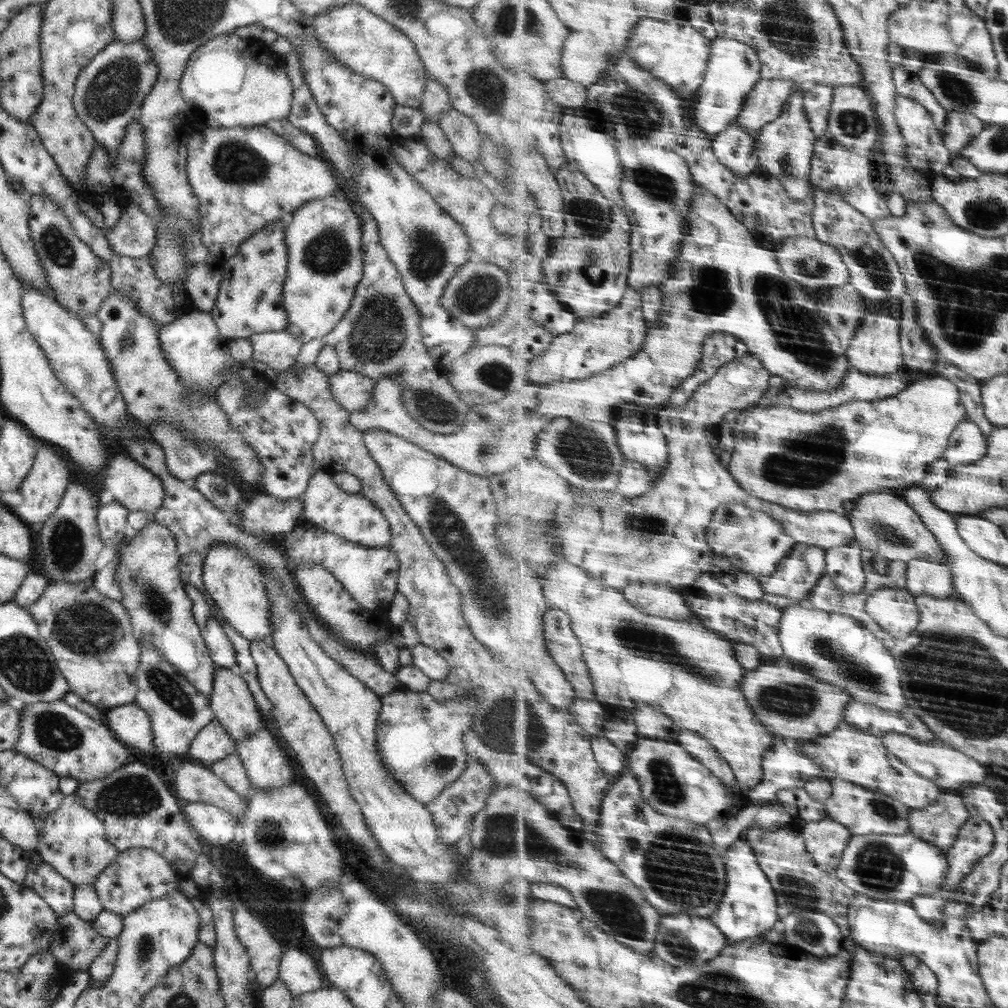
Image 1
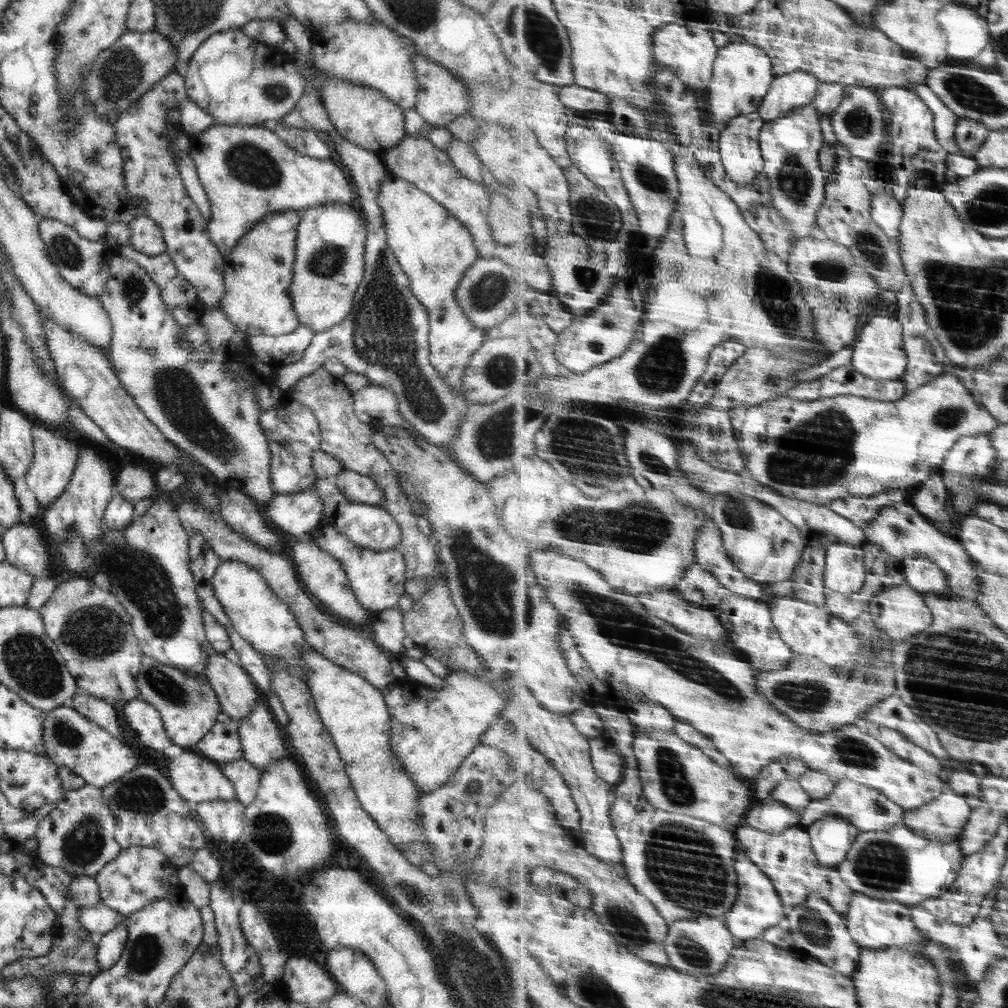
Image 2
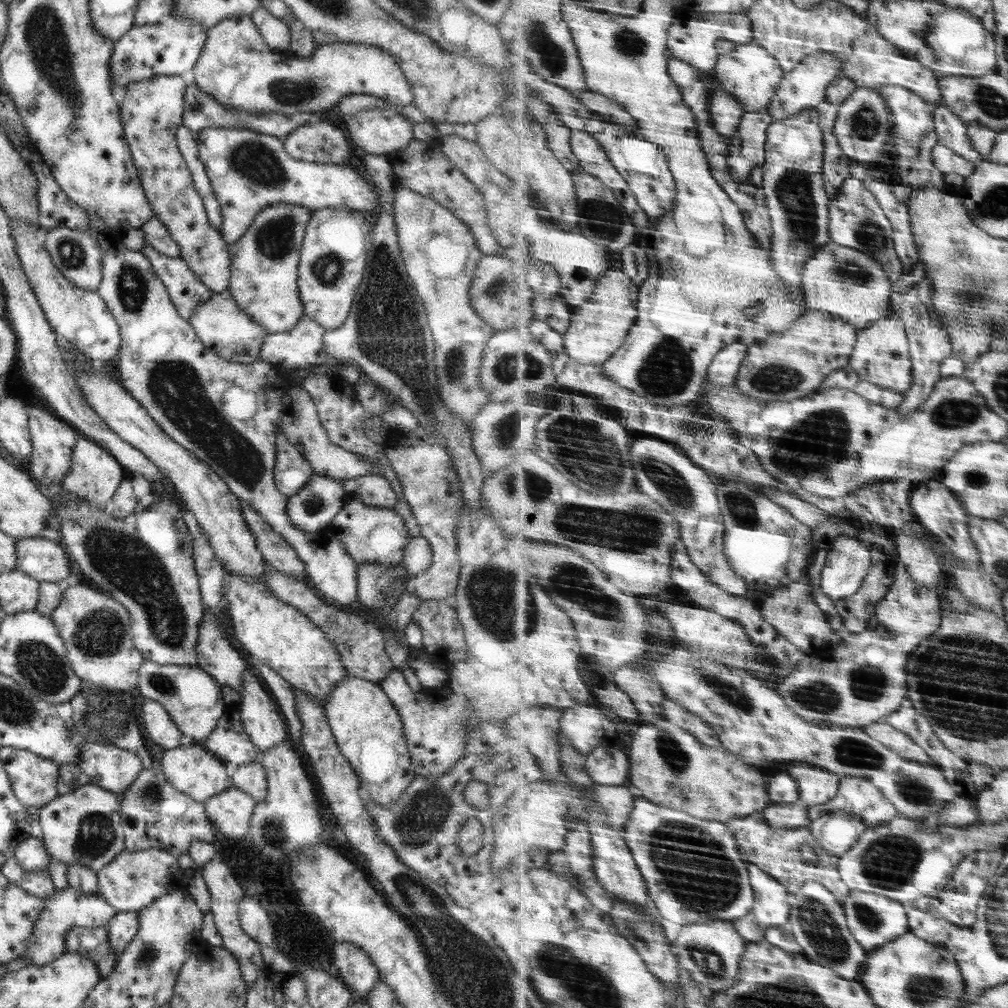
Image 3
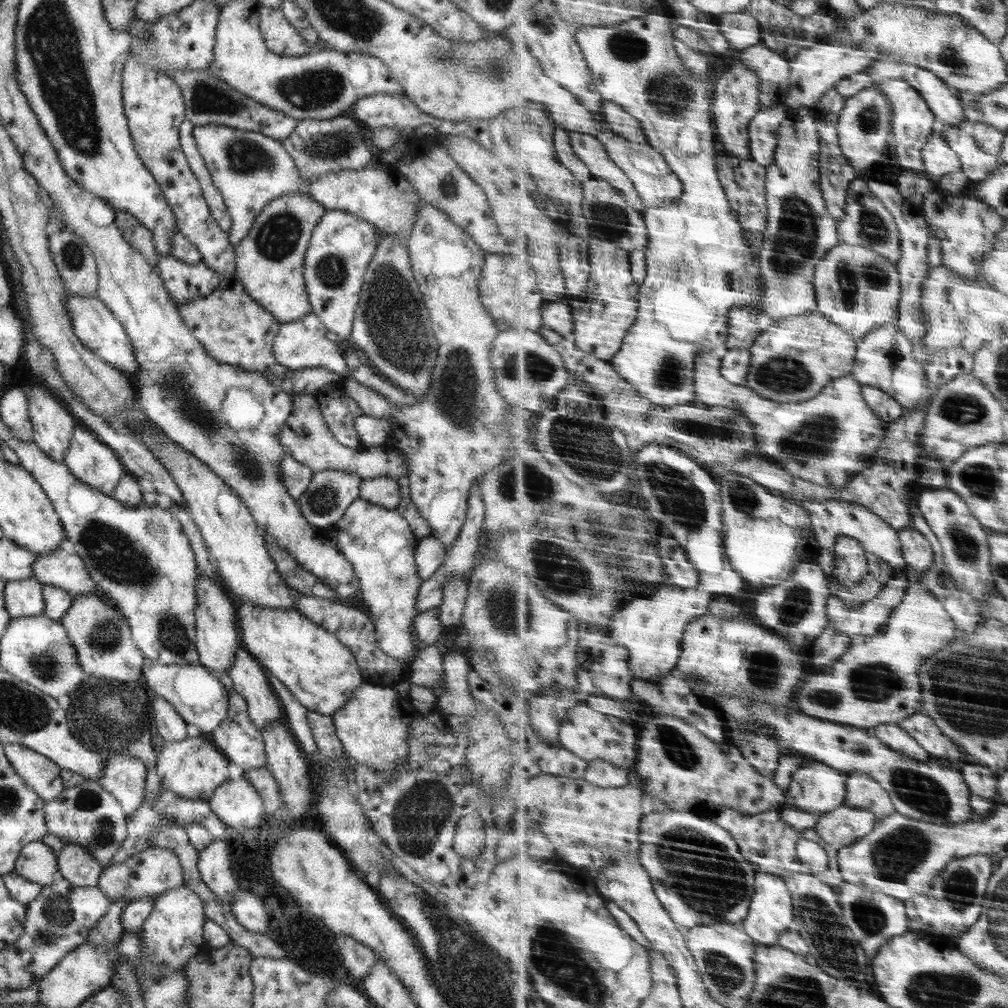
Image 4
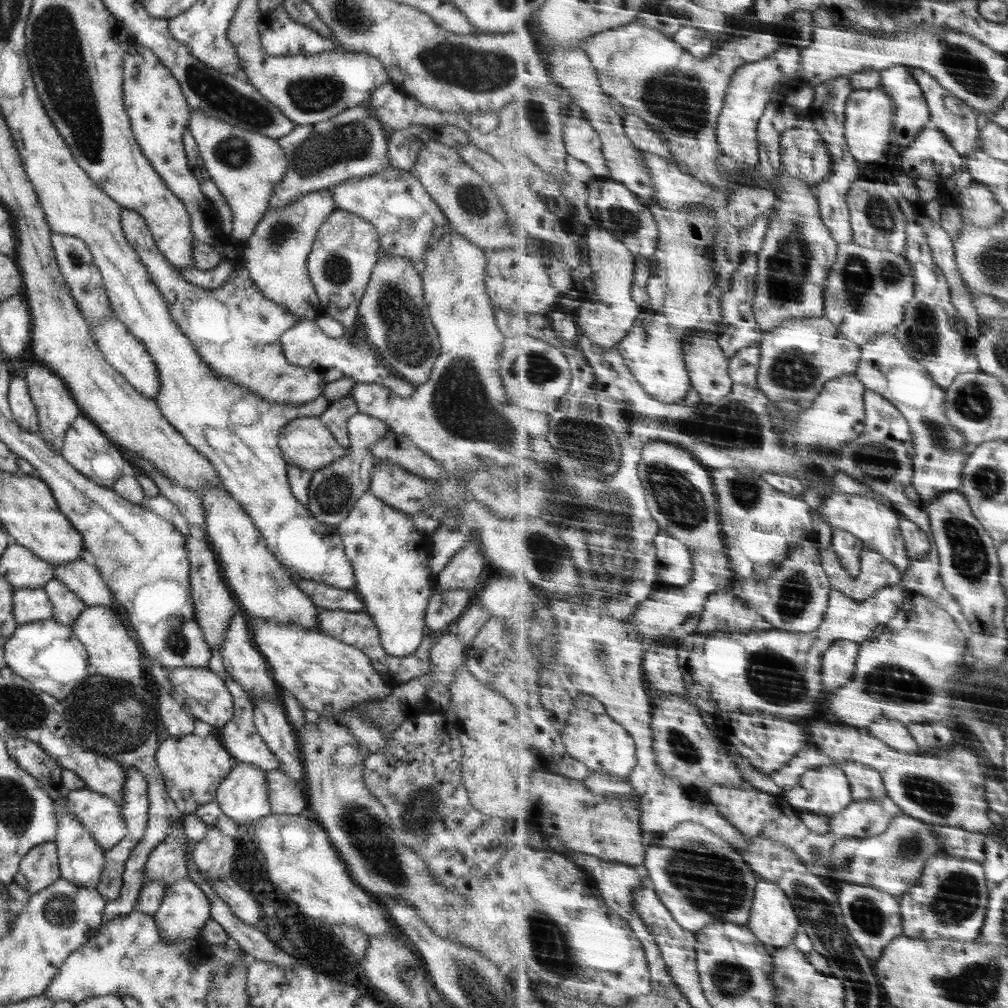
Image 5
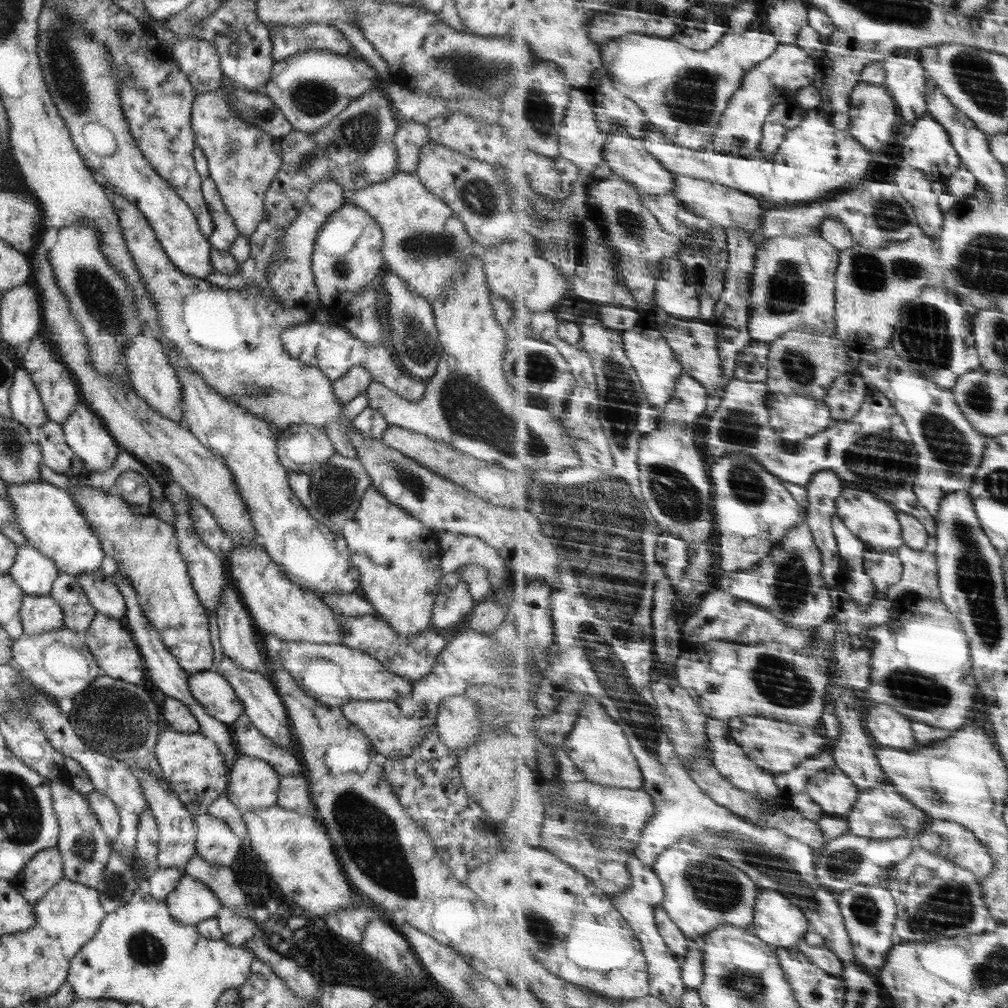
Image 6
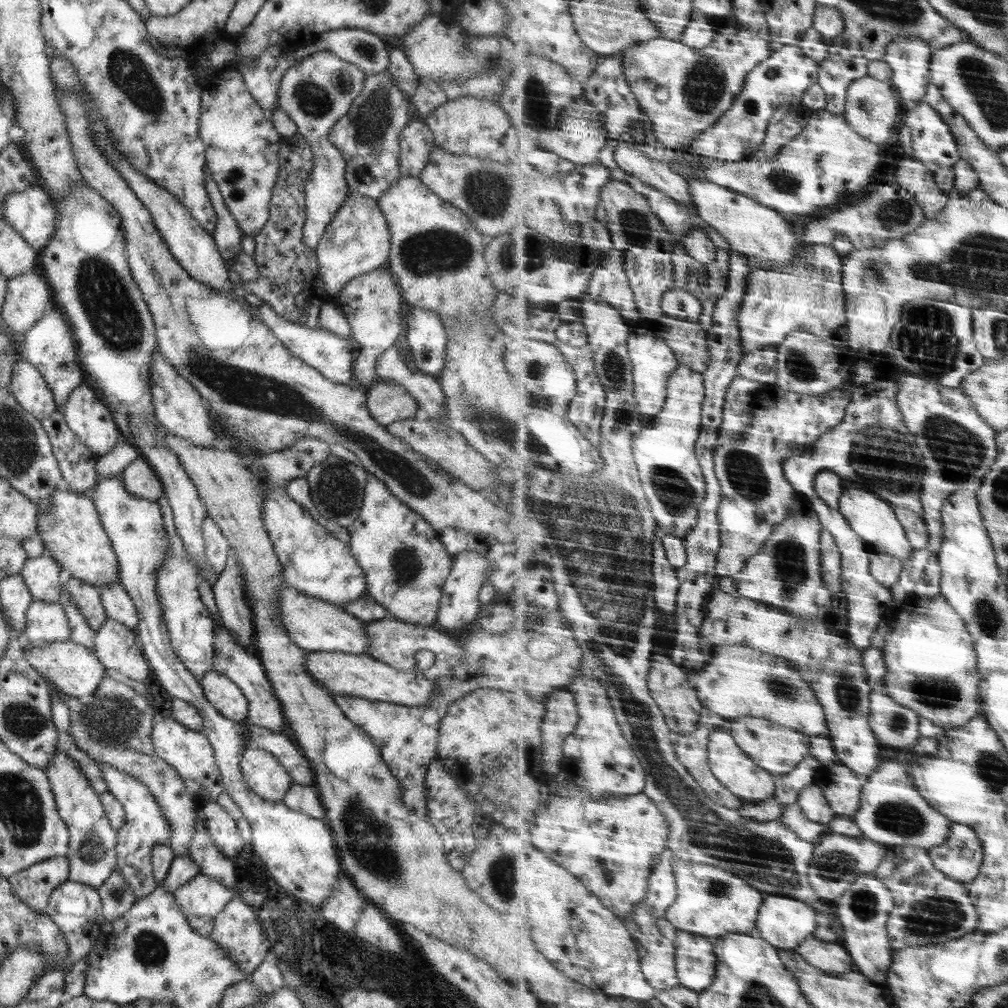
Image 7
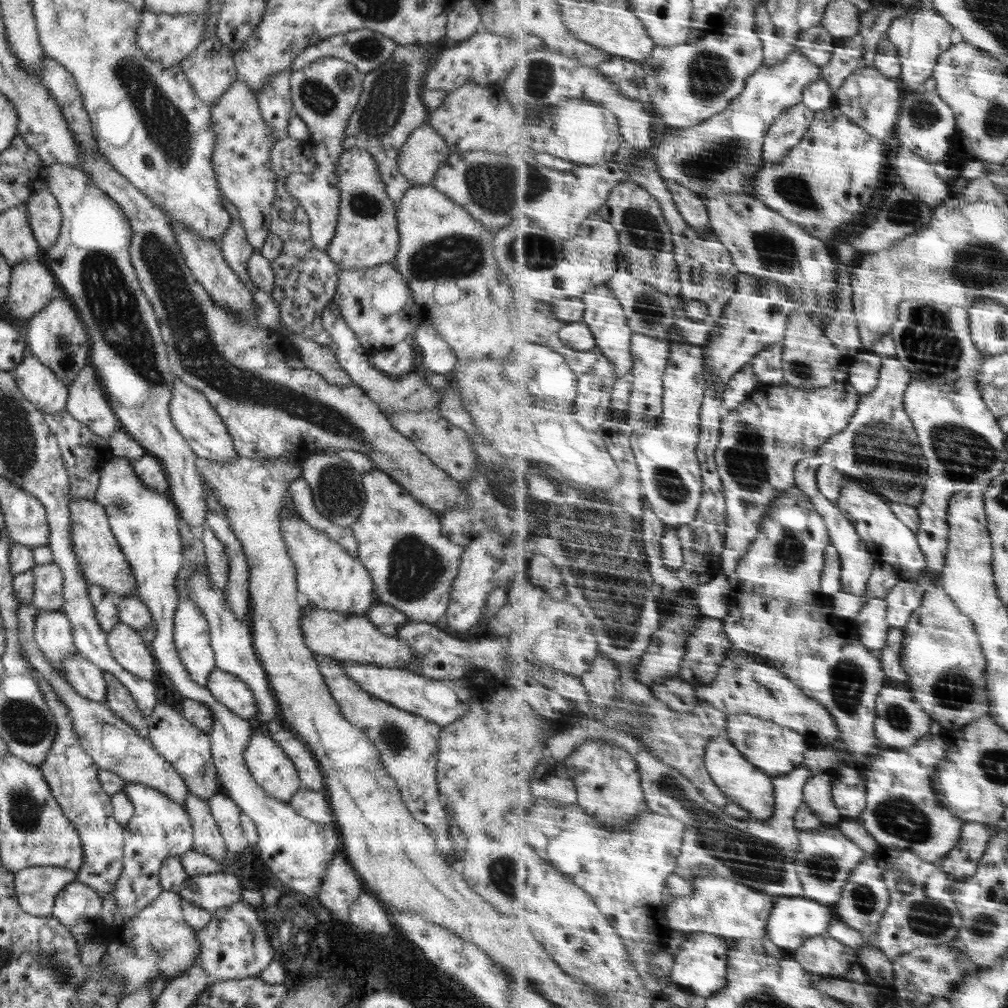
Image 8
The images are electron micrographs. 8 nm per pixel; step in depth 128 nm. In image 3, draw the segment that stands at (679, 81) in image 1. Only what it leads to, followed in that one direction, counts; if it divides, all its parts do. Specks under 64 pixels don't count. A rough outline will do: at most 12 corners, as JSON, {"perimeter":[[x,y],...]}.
{"perimeter":[[746,13],[675,22],[668,51],[700,72],[719,60],[715,40],[754,41]]}

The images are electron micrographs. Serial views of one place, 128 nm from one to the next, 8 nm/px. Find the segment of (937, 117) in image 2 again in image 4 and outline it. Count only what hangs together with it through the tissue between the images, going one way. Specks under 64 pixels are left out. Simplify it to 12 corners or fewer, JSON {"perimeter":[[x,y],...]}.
{"perimeter":[[974,123],[940,126],[971,183],[1003,163],[973,136]]}

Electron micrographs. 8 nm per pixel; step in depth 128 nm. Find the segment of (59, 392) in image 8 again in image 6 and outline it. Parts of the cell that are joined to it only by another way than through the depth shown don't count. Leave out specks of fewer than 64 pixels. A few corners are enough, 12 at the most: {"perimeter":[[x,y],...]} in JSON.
{"perimeter":[[18,365],[9,387],[10,418],[23,427],[48,419],[37,388]]}

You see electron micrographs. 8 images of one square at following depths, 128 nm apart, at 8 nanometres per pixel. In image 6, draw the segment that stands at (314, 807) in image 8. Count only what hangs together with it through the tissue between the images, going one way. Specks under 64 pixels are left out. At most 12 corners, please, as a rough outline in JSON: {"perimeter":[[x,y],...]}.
{"perimeter":[[278,775],[275,805],[318,818],[304,775]]}

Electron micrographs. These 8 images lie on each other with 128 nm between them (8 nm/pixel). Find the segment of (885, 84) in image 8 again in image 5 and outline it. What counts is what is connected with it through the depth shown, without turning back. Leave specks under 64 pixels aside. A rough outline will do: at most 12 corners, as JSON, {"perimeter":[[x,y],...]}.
{"perimeter":[[883,88],[853,91],[845,136],[858,163],[885,156],[896,104]]}

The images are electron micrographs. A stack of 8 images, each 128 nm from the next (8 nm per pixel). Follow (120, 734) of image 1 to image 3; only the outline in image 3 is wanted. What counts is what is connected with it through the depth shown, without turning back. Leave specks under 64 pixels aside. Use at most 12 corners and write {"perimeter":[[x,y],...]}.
{"perimeter":[[142,702],[147,738],[163,749],[183,736],[163,707]]}

